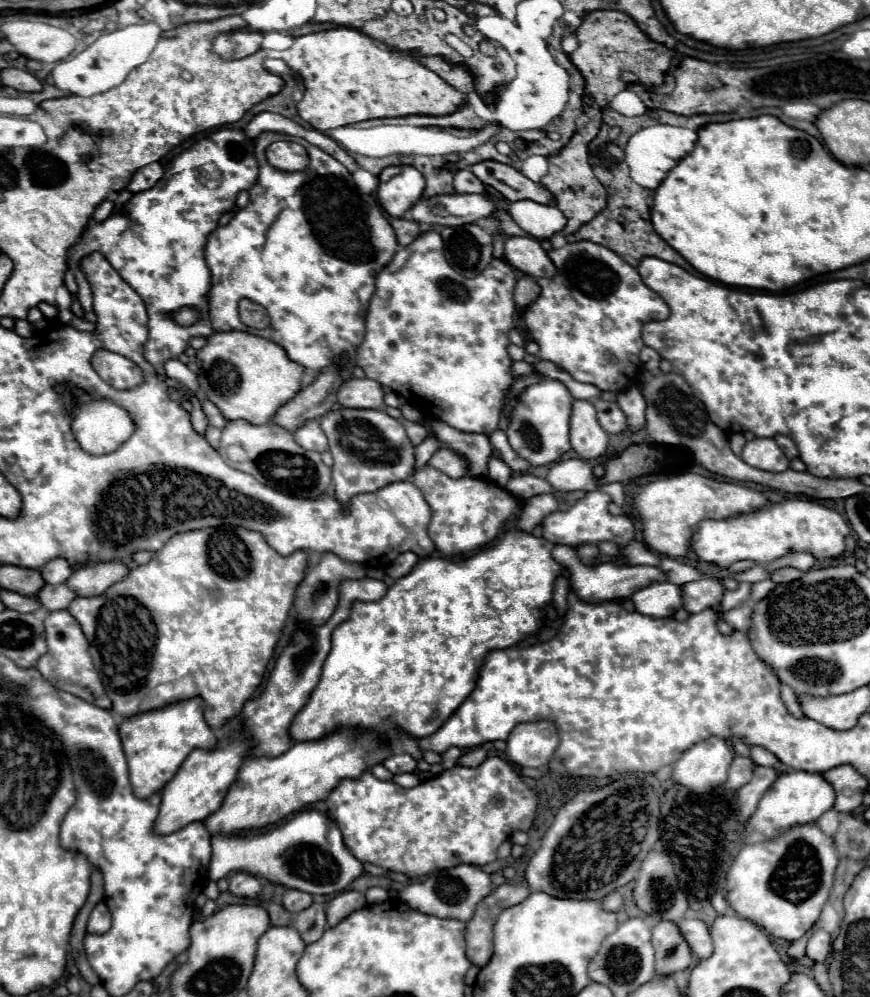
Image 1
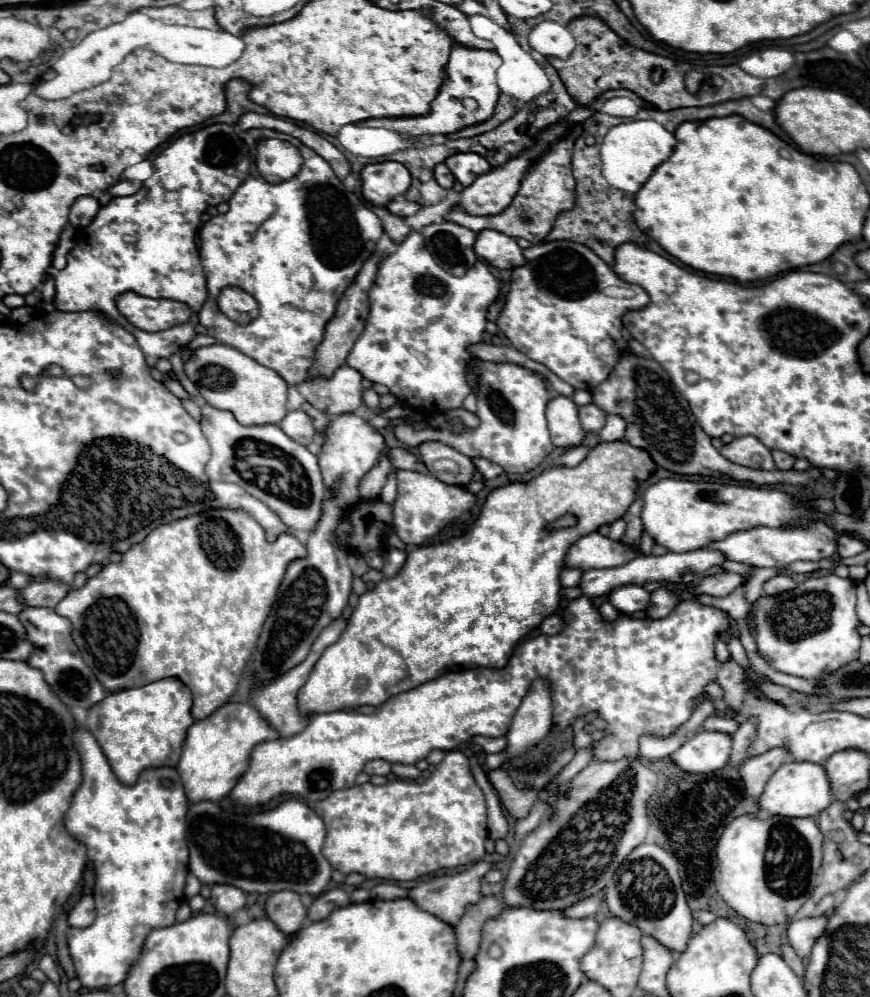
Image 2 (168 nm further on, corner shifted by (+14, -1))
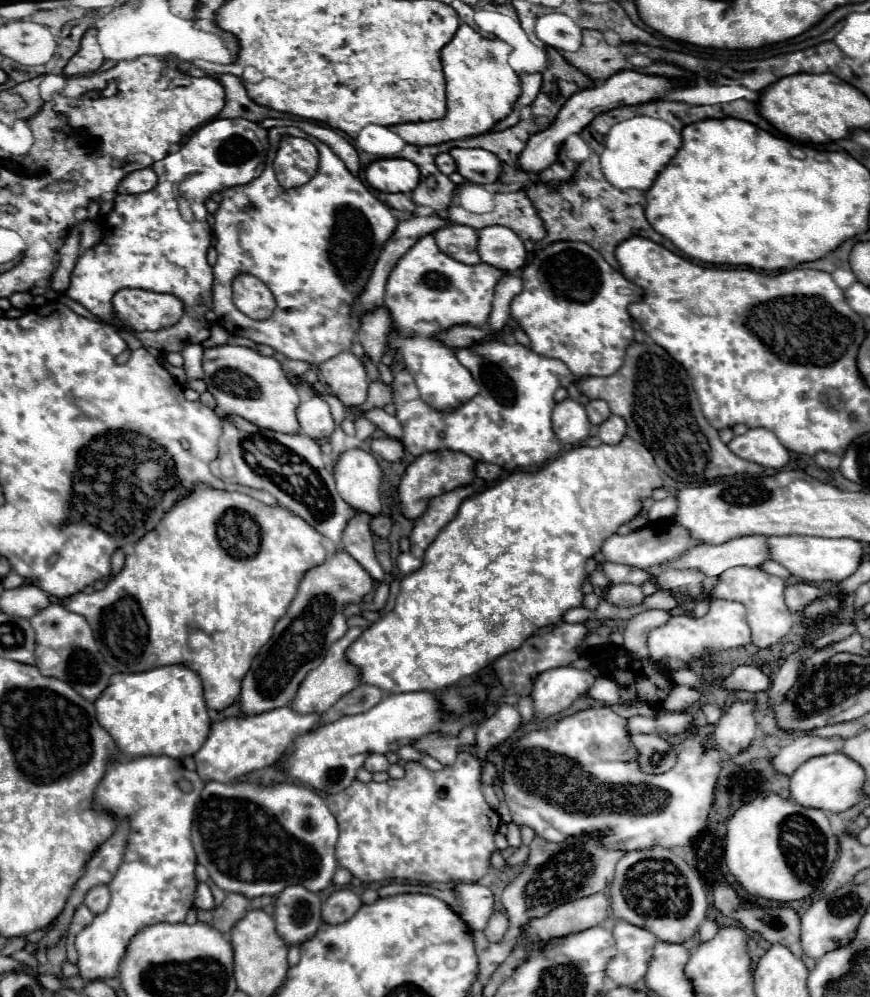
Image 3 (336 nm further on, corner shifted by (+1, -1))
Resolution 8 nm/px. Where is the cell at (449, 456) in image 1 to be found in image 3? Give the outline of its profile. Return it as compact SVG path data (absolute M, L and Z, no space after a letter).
M373 438L371 448L379 458L383 458L387 462L403 462L405 460L403 444L395 438Z

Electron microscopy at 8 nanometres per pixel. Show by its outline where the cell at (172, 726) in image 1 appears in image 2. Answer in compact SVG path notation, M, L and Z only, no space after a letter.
M162 678L156 682L150 682L140 688L128 688L114 694L108 694L102 702L96 702L88 708L86 716L86 728L90 734L98 740L102 752L106 754L114 774L122 784L134 784L138 774L144 768L150 766L166 766L166 764L178 764L182 754L182 744L186 738L186 730L194 724L194 718L190 714L192 708L192 694L186 684L182 684L178 678Z

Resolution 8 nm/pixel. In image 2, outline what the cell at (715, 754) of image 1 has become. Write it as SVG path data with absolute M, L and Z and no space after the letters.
M698 732L680 746L672 760L686 772L704 774L726 766L732 750L732 736L726 732Z

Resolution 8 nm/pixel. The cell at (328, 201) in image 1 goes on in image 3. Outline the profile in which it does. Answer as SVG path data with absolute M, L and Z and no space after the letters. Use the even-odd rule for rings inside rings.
M289 126L289 128L271 128L269 142L279 144L281 136L287 134L307 138L317 146L321 154L319 170L311 182L291 190L285 190L277 184L273 170L263 170L263 174L253 182L227 188L221 192L223 200L215 214L215 236L217 236L215 250L219 256L217 256L217 264L213 266L213 274L215 274L213 312L217 316L217 322L229 334L249 338L257 344L267 344L275 352L291 360L303 360L311 366L319 366L319 362L325 362L327 358L333 358L335 354L341 354L351 348L355 334L355 326L351 318L353 304L371 276L379 250L395 232L397 218L391 214L391 210L385 204L381 204L363 186L363 182L357 176L353 176L347 170L347 166L321 140L305 134L295 126ZM239 274L257 276L261 282L265 282L271 288L277 300L277 308L273 310L271 318L257 322L247 318L243 312L239 312L233 306L231 282Z

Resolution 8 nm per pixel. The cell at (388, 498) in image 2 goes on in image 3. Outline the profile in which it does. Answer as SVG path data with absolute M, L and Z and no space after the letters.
M383 514L381 518L373 518L373 520L371 520L371 530L373 530L377 536L387 538L387 534L391 532L393 522L395 522L395 520L393 520L391 514Z

